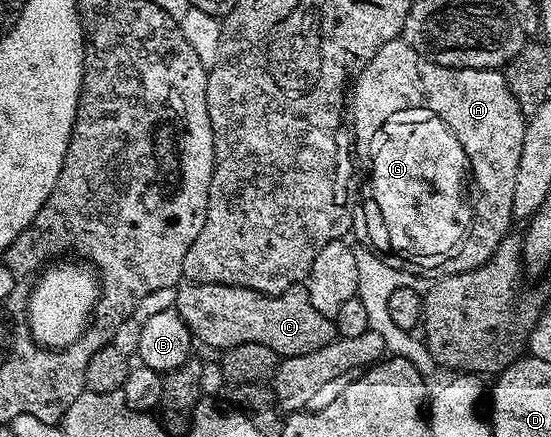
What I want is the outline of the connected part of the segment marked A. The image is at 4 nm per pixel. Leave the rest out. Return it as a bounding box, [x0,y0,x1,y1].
[351,38,527,270]

